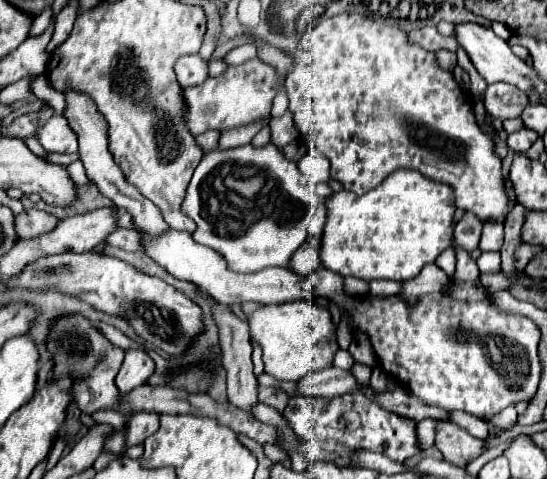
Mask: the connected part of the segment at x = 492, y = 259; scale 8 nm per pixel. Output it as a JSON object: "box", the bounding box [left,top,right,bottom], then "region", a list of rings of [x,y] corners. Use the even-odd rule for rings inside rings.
{"box":[477,251,501,273],"region":[[[487,251],[481,253],[481,257],[477,259],[477,267],[481,273],[499,273],[501,271],[501,253],[497,251]]]}

